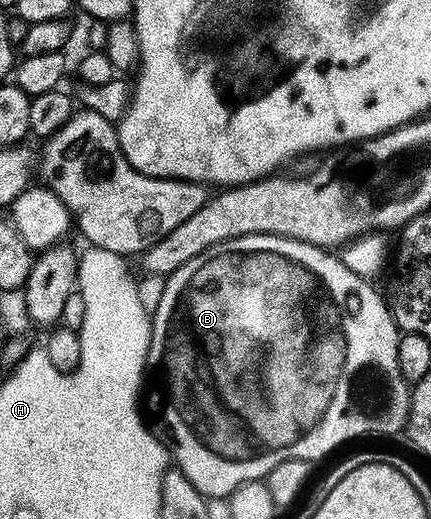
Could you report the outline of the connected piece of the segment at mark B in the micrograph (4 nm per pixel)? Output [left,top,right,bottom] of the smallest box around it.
[148,234,412,498]

